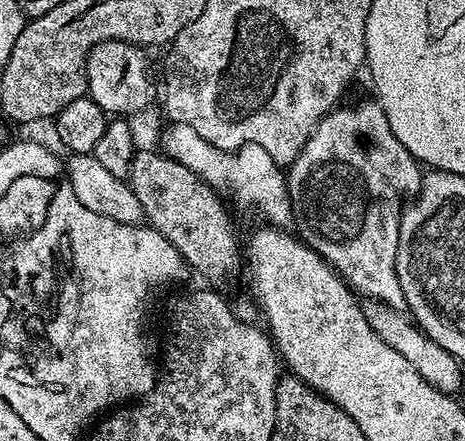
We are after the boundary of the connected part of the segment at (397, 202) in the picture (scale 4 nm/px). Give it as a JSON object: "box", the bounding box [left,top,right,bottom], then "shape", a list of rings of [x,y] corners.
{"box":[287,103,422,309],"shape":[[[379,103],[343,107],[329,111],[320,120],[302,153],[287,168],[294,227],[299,238],[317,251],[353,291],[400,309],[405,306],[396,268],[400,212],[406,200],[420,189],[422,167],[394,137]]]}

